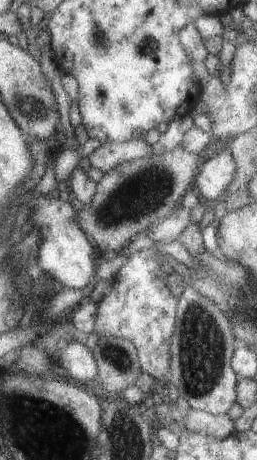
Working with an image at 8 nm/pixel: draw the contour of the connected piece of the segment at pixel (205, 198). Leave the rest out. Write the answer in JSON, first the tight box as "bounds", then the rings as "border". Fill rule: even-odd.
{"bounds":[195,146,236,205],"border":[[[224,146],[213,158],[201,161],[195,175],[196,195],[206,205],[212,203],[234,177],[236,164]]]}

